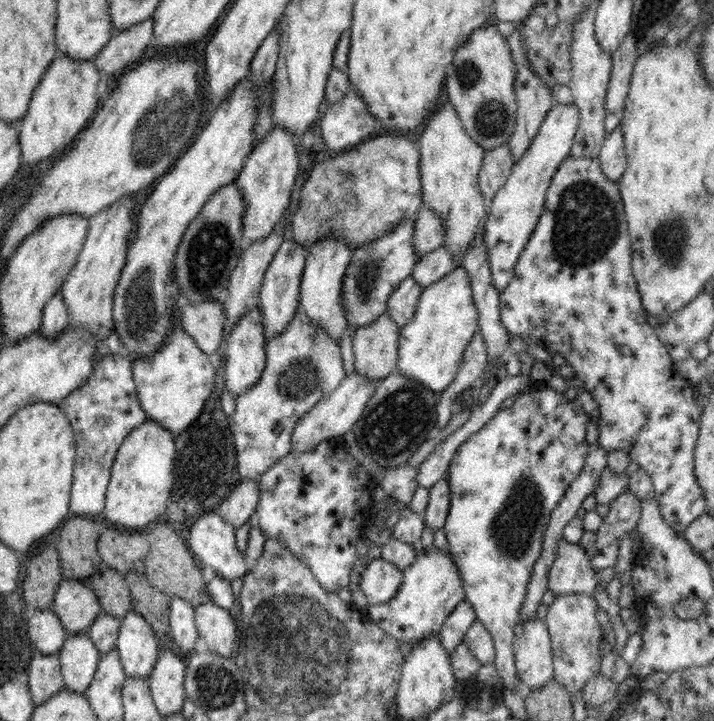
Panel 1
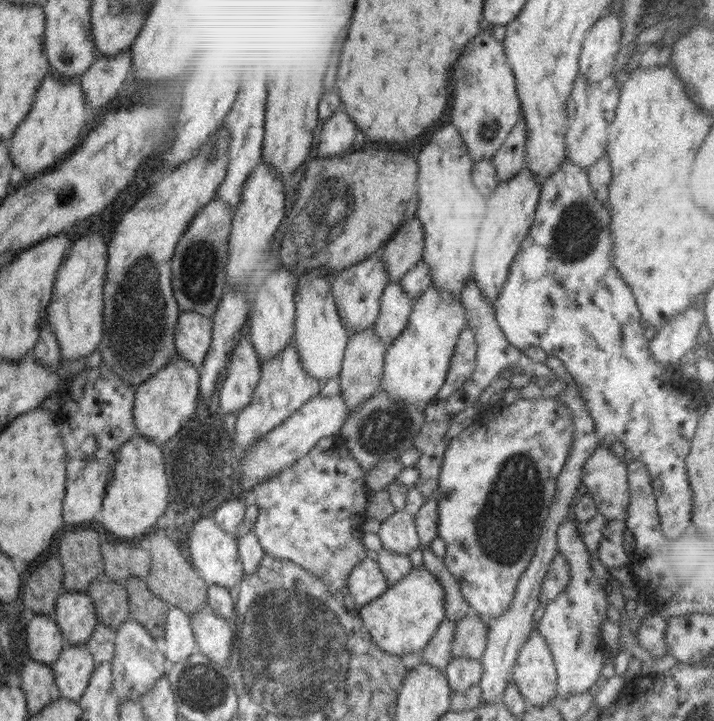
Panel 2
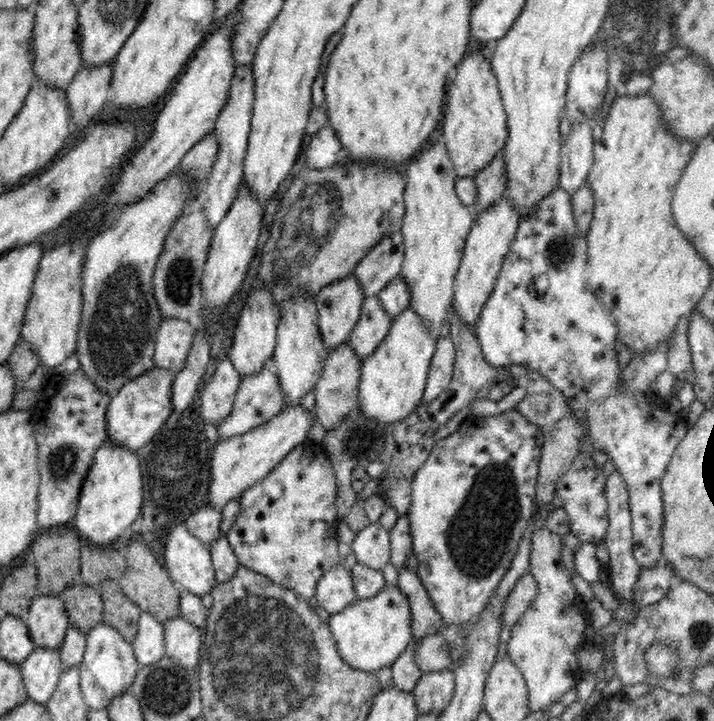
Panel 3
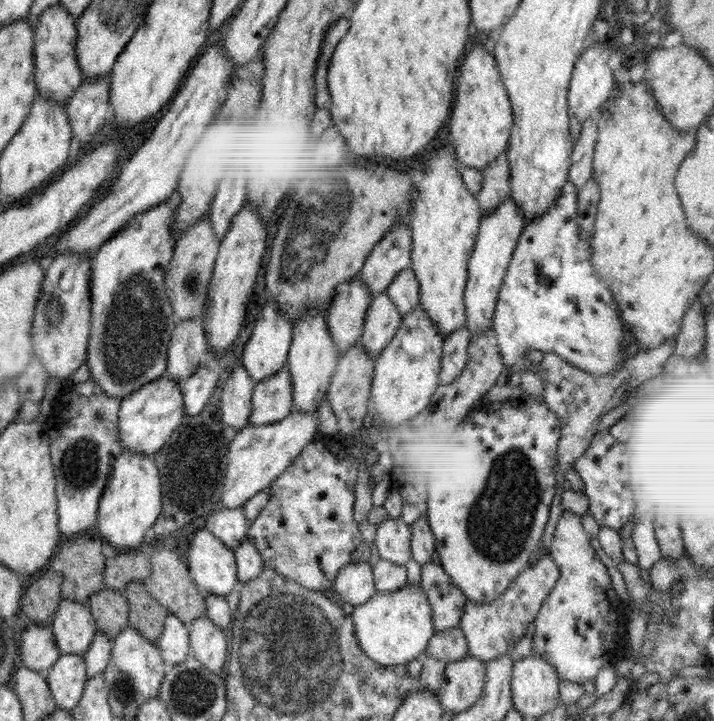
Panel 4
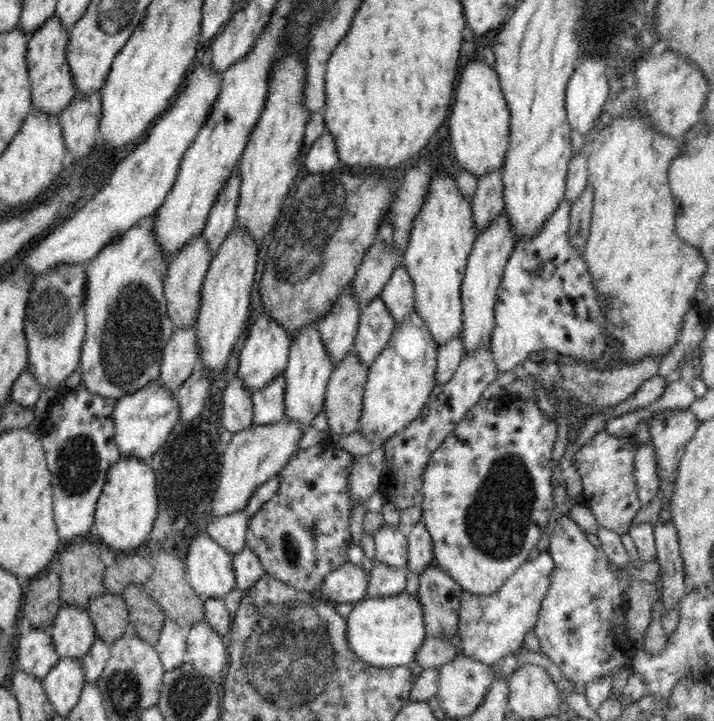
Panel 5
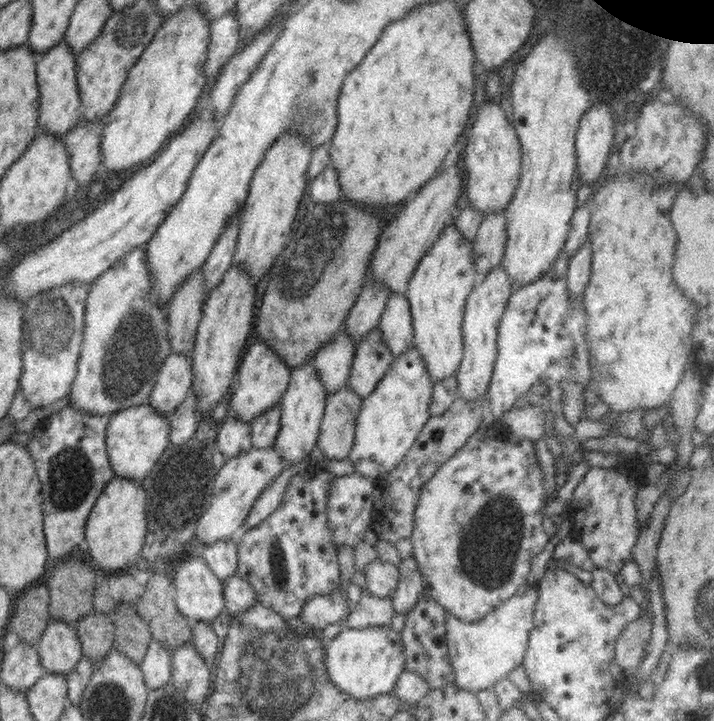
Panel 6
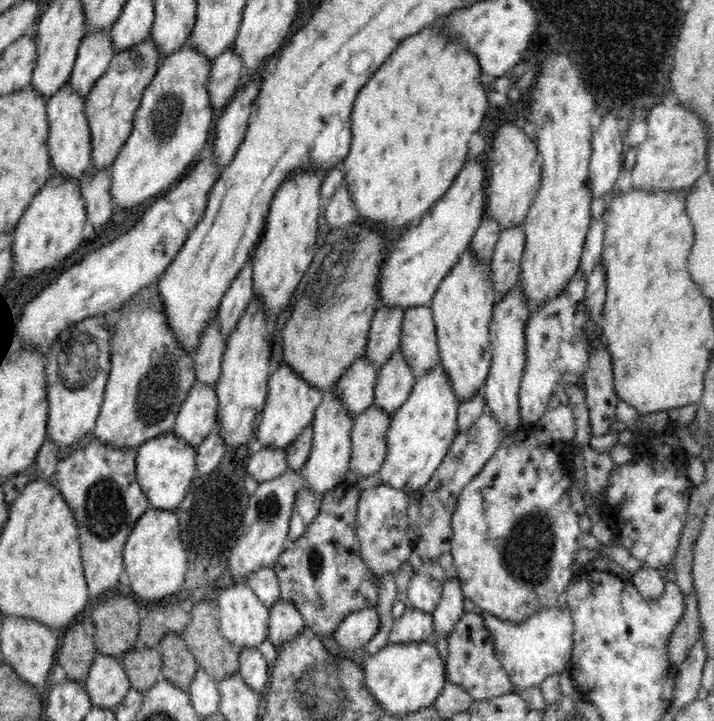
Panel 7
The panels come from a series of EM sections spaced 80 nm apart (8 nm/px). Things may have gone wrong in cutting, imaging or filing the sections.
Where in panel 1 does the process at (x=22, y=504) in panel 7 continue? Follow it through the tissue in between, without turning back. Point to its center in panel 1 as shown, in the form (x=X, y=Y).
(x=27, y=491)

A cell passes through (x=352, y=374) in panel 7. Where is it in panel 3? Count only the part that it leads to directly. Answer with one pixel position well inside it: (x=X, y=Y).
(x=339, y=306)

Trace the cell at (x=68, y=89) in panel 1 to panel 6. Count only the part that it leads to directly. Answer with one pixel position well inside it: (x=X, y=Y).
(x=33, y=188)

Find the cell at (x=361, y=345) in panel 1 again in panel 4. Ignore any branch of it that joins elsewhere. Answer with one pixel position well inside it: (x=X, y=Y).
(x=349, y=391)

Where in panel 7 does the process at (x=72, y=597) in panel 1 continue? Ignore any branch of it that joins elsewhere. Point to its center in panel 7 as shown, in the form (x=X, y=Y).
(x=107, y=683)

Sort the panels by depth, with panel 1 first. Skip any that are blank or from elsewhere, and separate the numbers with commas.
1, 2, 3, 4, 5, 6, 7

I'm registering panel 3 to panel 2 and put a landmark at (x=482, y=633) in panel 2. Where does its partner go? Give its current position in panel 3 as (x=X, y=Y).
(x=454, y=646)

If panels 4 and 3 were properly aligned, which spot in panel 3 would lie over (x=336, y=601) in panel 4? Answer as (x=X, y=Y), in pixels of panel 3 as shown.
(x=310, y=608)

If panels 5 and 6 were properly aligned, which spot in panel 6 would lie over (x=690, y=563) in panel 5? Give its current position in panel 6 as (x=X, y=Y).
(x=680, y=605)

